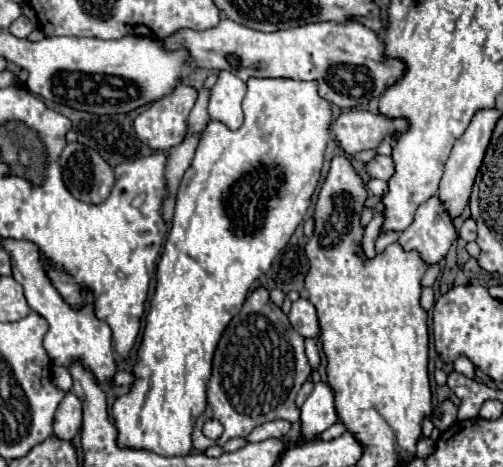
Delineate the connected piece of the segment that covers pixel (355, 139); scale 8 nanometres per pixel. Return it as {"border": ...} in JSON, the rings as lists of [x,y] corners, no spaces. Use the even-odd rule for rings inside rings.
{"border":[[[351,110],[347,114],[341,114],[331,124],[331,132],[347,154],[377,148],[385,136],[393,138],[407,128],[409,122],[405,118],[389,118],[383,114],[373,114],[369,110]]]}

